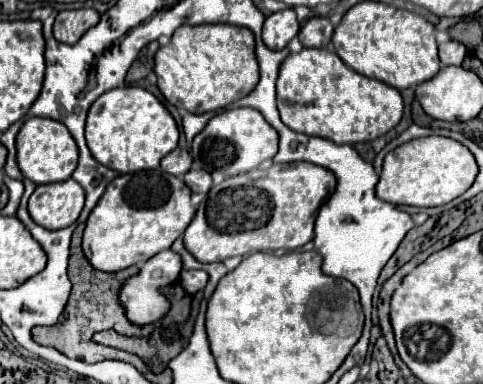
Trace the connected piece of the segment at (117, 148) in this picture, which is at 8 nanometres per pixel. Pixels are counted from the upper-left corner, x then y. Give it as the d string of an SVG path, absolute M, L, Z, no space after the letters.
M115 87L103 93L89 109L85 139L91 155L117 173L137 173L157 169L159 161L177 147L179 129L165 105L141 87Z

